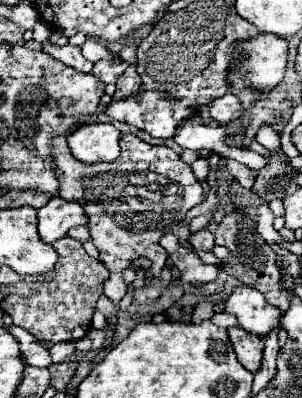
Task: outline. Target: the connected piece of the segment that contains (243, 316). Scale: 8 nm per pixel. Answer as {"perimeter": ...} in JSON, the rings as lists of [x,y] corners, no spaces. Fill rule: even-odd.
{"perimeter":[[[249,286],[235,288],[235,292],[225,302],[225,312],[235,314],[243,330],[261,338],[265,338],[269,330],[281,328],[281,310],[269,306],[263,294]]]}

